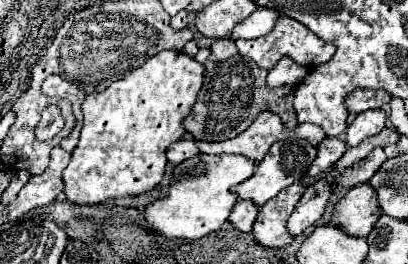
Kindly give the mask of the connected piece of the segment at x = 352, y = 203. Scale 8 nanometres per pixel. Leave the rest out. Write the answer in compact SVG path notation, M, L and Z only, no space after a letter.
M371 183L349 189L347 195L333 209L335 225L339 225L345 233L359 237L367 237L379 217L381 207Z

